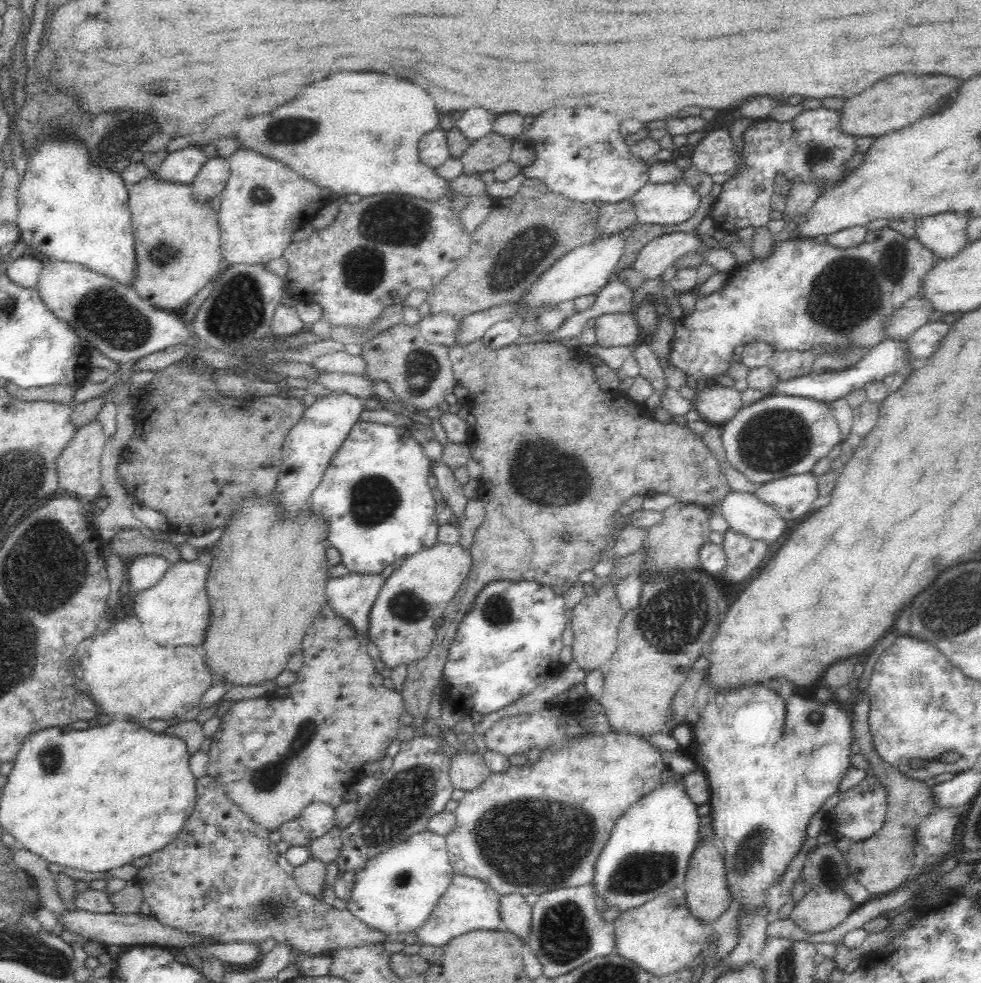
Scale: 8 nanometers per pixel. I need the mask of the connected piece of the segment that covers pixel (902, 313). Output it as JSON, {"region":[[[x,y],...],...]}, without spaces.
{"region":[[[922,294],[906,302],[887,322],[888,339],[906,340],[930,322],[931,314],[936,311]]]}

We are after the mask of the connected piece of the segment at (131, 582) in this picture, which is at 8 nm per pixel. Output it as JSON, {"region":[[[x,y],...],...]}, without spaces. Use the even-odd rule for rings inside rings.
{"region":[[[136,556],[126,565],[127,583],[136,592],[152,588],[171,564],[162,556]]]}

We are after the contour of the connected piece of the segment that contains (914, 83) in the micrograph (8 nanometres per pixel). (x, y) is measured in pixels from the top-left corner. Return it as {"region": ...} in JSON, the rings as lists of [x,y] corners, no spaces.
{"region":[[[894,74],[888,82],[878,82],[866,92],[850,98],[841,110],[841,129],[852,136],[875,136],[906,128],[924,116],[924,106],[934,106],[942,96],[958,88],[958,80],[942,74]]]}

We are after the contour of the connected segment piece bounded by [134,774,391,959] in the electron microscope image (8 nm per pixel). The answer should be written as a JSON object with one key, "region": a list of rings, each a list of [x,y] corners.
{"region":[[[202,776],[196,779],[196,799],[194,805],[194,811],[190,814],[190,817],[186,820],[182,831],[166,846],[163,846],[160,850],[154,851],[149,854],[150,862],[144,867],[138,870],[137,876],[134,878],[137,884],[140,886],[143,893],[143,900],[150,906],[150,915],[156,917],[162,925],[178,929],[182,933],[186,933],[188,937],[196,939],[198,943],[206,941],[206,944],[230,944],[236,941],[242,941],[244,943],[256,943],[271,938],[275,941],[276,945],[288,945],[290,949],[290,956],[296,955],[296,958],[303,959],[313,956],[332,956],[342,949],[354,948],[357,946],[364,946],[364,944],[370,944],[370,942],[388,942],[391,938],[384,938],[384,934],[378,932],[376,929],[370,929],[368,925],[359,921],[348,911],[348,909],[337,909],[333,906],[328,906],[321,900],[318,900],[317,896],[302,892],[298,888],[298,884],[293,875],[288,875],[276,861],[274,854],[268,849],[270,846],[269,831],[256,822],[252,821],[241,808],[236,805],[232,800],[228,799],[223,787],[216,782],[216,780],[209,776]]]}

